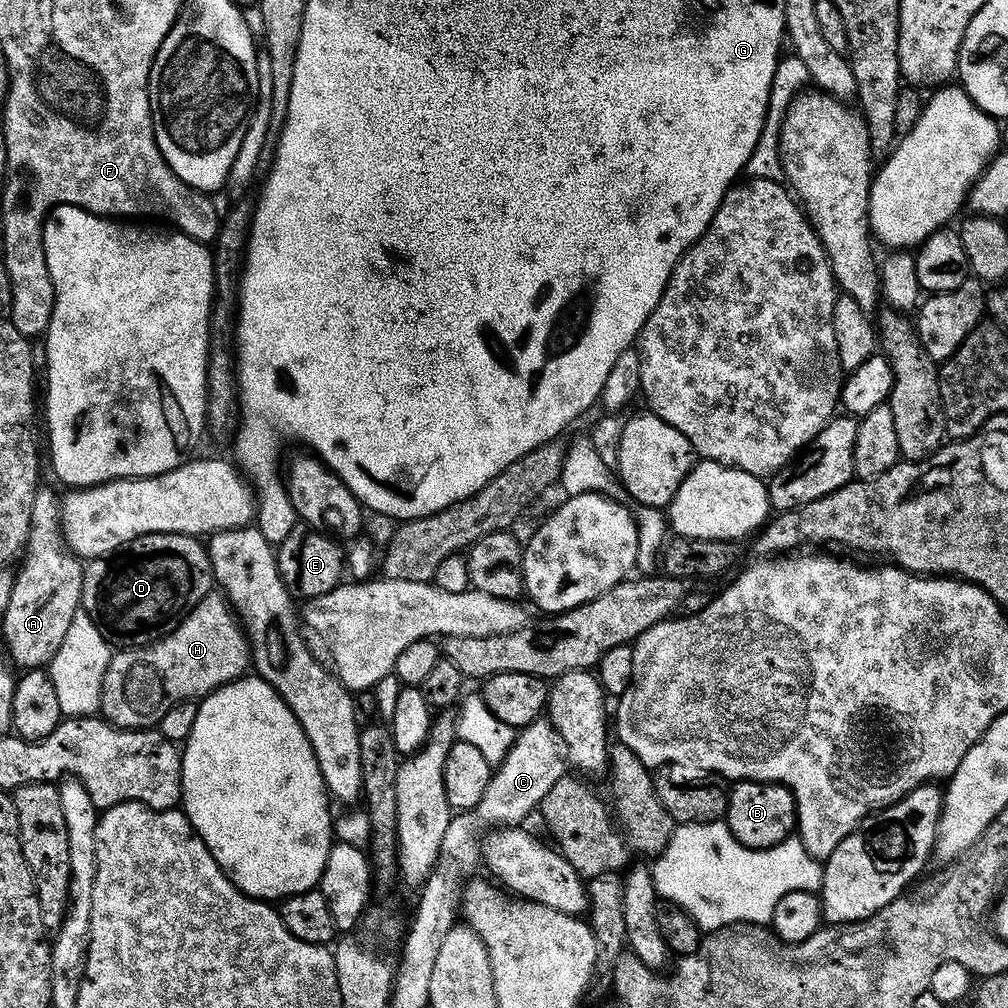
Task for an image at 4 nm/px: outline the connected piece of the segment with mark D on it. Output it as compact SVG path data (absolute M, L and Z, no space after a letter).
M155 532L135 536L129 544L111 556L98 556L84 564L82 578L82 609L100 628L101 634L112 646L140 648L152 644L173 632L213 591L214 581L207 547L197 537L177 532Z

